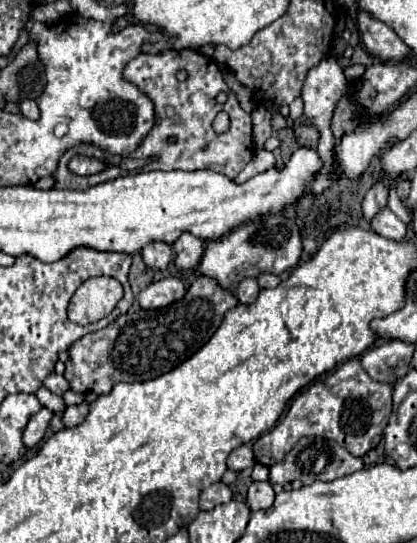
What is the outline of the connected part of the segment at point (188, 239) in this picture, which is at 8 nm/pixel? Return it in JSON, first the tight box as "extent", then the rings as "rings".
{"extent":[173,233,205,271],"rings":[[[183,233],[175,243],[173,243],[173,255],[175,255],[175,265],[179,271],[183,269],[195,269],[203,257],[205,243],[197,239],[191,233]]]}

